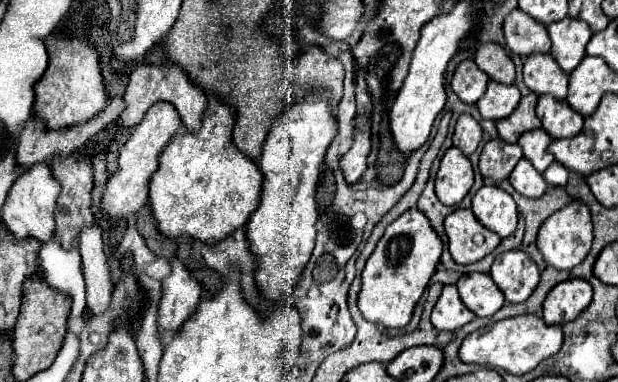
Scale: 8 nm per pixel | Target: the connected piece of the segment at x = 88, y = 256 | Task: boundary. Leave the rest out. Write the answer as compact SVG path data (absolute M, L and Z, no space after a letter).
M97 224L89 226L79 236L79 252L81 252L85 286L87 286L87 310L97 316L109 308L111 292L113 292L107 256L103 252L101 228Z

